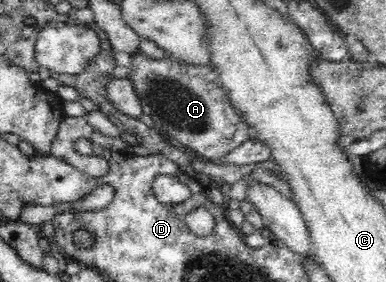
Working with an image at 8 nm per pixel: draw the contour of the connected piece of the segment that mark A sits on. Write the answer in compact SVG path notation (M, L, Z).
M141 50L130 53L129 68L131 74L127 79L133 83L142 111L151 116L156 131L169 140L175 137L175 141L179 139L205 159L219 163L221 157L249 139L247 125L235 114L225 92L219 88L215 69L204 64L185 66L169 58L152 59Z

